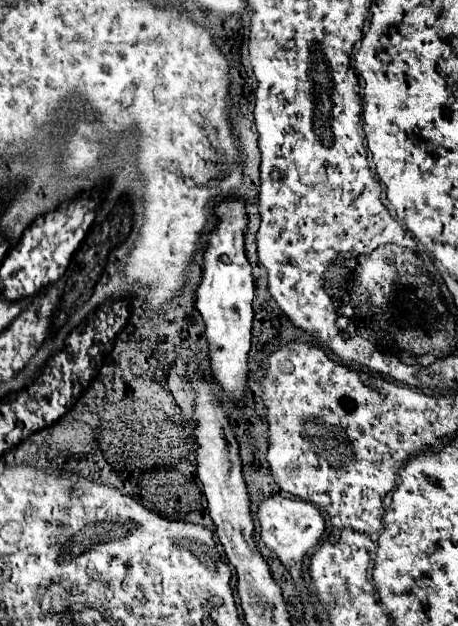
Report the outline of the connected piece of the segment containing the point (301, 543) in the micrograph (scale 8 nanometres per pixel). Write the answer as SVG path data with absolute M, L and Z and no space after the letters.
M270 497L270 499L262 501L262 505L258 509L258 517L260 517L260 527L262 527L262 541L288 567L290 575L294 577L294 583L298 583L298 587L302 587L304 585L302 559L312 547L318 545L318 541L326 529L324 517L320 515L320 511L316 507L312 507L312 503L302 503L298 499L284 499L284 497Z

